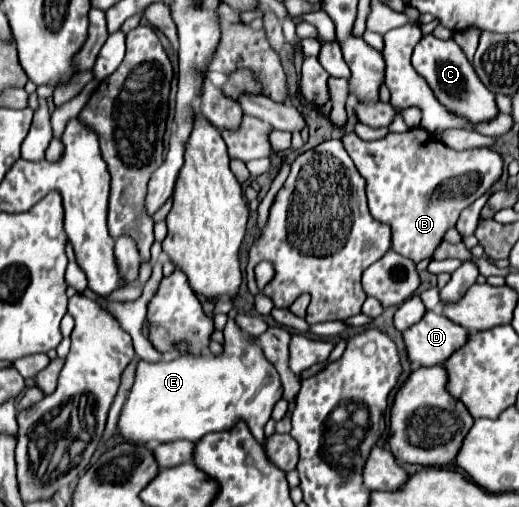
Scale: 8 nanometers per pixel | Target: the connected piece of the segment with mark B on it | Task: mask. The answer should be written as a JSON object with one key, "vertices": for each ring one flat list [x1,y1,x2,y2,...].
{"vertices":[[421,126,403,134,389,132,377,142,363,142,355,132,343,130,341,142,367,182,371,214,391,226,391,248,415,264,433,258,435,248,445,232,457,224,459,214,489,190,503,172,503,160,495,150,475,148,457,152,431,138]]}

